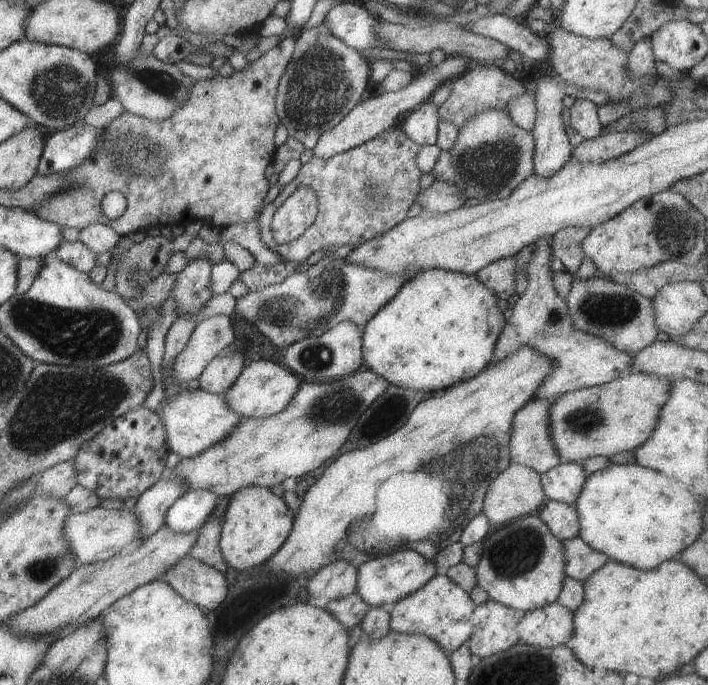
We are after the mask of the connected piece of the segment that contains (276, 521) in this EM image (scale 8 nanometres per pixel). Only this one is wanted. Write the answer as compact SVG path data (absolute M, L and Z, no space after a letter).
M250 485L235 492L222 516L220 546L228 566L242 572L264 564L286 542L294 513L271 488Z

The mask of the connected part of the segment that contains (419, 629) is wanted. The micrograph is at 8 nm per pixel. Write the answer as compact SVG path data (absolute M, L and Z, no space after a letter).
M438 571L416 592L411 592L392 604L389 610L390 628L399 633L429 636L443 648L444 652L450 653L468 640L472 631L468 617L472 615L474 607L468 593L452 582L448 575Z

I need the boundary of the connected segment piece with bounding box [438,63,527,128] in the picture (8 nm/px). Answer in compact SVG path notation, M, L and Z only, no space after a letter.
M474 63L464 74L454 79L453 89L446 102L439 101L439 115L445 121L462 127L478 113L488 109L496 109L508 112L508 102L511 98L522 96L527 90L524 83L512 76L512 73L505 72L500 64L477 64Z

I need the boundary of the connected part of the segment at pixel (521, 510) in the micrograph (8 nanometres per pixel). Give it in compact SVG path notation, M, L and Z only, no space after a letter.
M511 463L490 482L483 500L482 513L489 518L492 528L495 529L518 517L535 514L546 502L547 496L541 485L541 474L522 463Z

